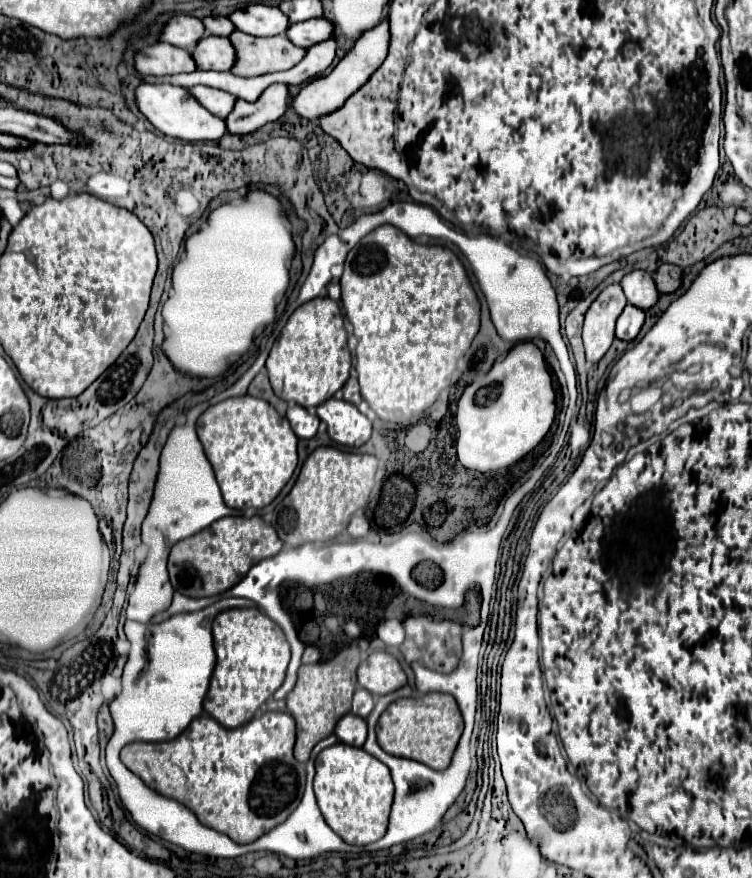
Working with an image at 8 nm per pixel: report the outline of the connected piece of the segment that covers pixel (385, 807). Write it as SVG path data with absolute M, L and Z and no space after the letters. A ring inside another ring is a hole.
M335 743L317 755L315 769L313 789L327 825L351 845L367 845L381 839L387 831L393 803L393 781L387 765L359 747Z

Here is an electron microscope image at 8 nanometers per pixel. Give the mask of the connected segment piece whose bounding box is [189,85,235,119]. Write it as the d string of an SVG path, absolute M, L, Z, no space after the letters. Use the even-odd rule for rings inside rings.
M195 85L195 87L189 87L189 93L213 115L225 119L231 109L233 109L233 101L235 97L231 93L225 93L225 91L219 91L219 89L213 89L213 87L203 87L203 85Z

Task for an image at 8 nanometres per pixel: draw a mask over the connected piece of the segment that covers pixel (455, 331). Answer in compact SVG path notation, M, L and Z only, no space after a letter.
M393 225L377 227L375 231L371 231L367 237L363 237L349 251L349 255L345 259L345 271L343 271L343 277L341 277L341 301L343 301L343 307L345 307L347 319L353 323L353 335L357 337L357 349L355 349L357 365L355 365L355 369L357 369L357 375L359 375L361 397L369 403L369 407L377 413L379 419L389 421L389 423L405 423L405 421L413 419L415 415L423 413L425 409L429 409L435 403L439 391L443 391L449 385L449 379L455 373L457 361L465 355L473 337L479 331L479 301L477 301L477 295L475 295L475 291L473 291L473 287L467 279L467 273L465 273L461 261L449 249L425 247L425 245L415 243L411 237L407 237L401 229L397 229Z

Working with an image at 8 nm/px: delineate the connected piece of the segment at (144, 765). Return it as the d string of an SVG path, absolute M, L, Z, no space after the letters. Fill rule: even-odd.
M267 711L237 729L221 727L213 717L199 717L173 741L125 745L121 761L157 793L187 805L205 827L225 833L235 843L251 843L283 823L301 801L305 791L305 765L293 757L293 745L295 721L289 713Z

